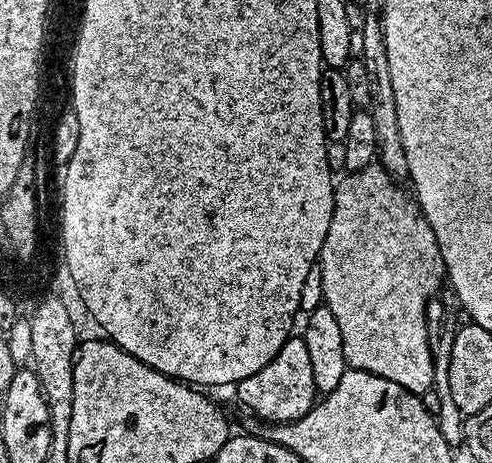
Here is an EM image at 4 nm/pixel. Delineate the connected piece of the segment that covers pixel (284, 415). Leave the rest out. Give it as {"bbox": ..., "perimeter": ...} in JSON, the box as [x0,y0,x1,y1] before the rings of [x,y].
{"bbox":[237,336,318,422],"perimeter":[[[292,336],[282,345],[280,352],[256,372],[256,376],[248,376],[248,380],[237,383],[238,398],[247,406],[249,413],[255,418],[260,418],[265,422],[290,422],[304,416],[311,408],[315,406],[318,389],[314,383],[314,373],[312,372],[312,363],[308,356],[308,344],[300,336]]]}

